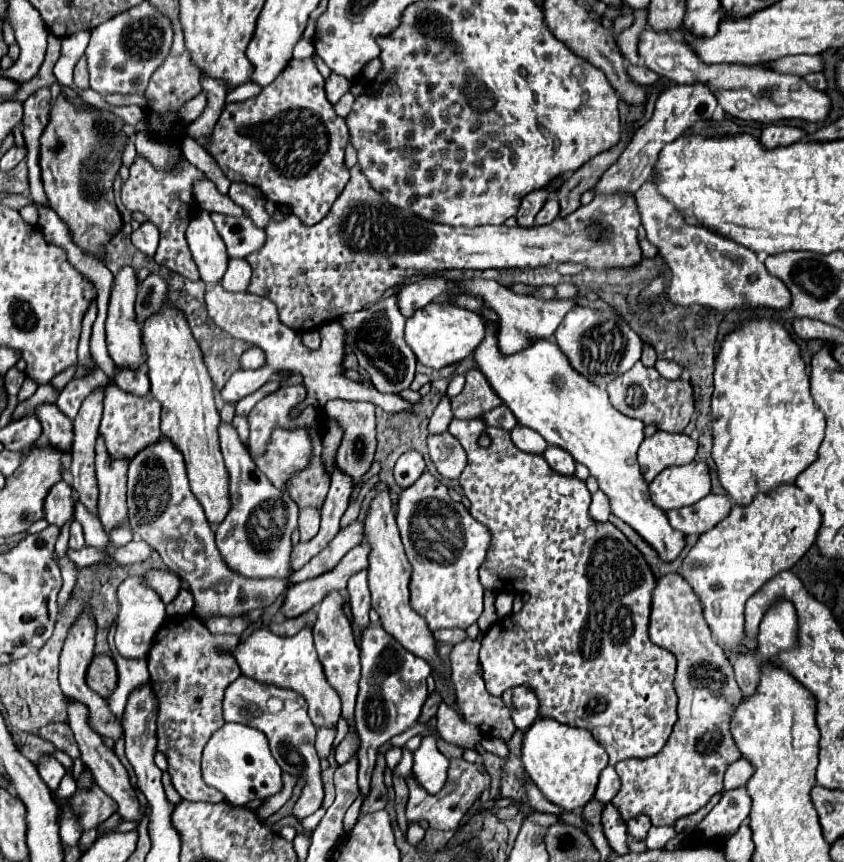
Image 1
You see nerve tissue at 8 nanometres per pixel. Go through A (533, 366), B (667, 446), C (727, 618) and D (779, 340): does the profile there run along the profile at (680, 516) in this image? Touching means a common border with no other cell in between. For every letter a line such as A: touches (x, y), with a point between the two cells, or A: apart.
A: touches (671, 525)
B: apart
C: touches (718, 523)
D: touches (730, 499)

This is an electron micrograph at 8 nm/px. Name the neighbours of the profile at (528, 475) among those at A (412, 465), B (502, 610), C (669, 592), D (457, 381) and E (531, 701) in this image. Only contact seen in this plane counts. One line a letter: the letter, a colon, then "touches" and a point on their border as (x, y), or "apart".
A: apart
B: touches (505, 592)
C: touches (673, 682)
D: apart
E: touches (530, 688)

